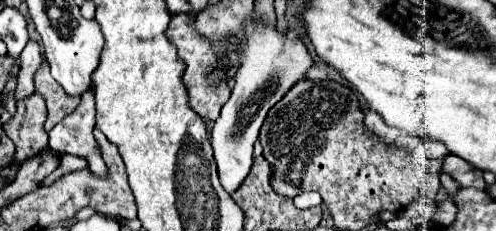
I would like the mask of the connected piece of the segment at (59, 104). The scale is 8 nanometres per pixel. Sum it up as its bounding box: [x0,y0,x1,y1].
[35,63,79,131]

